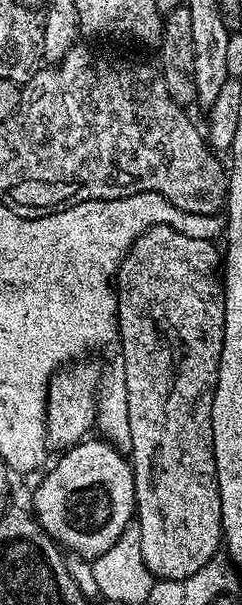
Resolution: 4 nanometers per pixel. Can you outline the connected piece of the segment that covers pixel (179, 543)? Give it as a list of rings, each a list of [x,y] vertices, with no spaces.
[[[159,225],[150,231],[146,231],[136,242],[128,249],[127,257],[120,260],[120,267],[116,270],[114,278],[114,288],[116,290],[116,316],[118,318],[118,353],[124,359],[124,374],[126,375],[126,395],[128,396],[128,410],[130,411],[130,443],[132,444],[132,452],[130,454],[130,464],[132,466],[132,474],[134,475],[134,483],[136,484],[136,512],[135,520],[138,522],[140,530],[140,538],[142,539],[142,559],[146,563],[146,567],[152,572],[153,578],[163,579],[166,581],[177,581],[184,579],[190,575],[194,575],[194,571],[198,571],[202,567],[206,567],[206,563],[210,563],[217,556],[216,553],[222,549],[222,503],[220,502],[220,492],[218,491],[218,479],[216,478],[216,460],[214,459],[214,451],[212,450],[212,400],[214,399],[214,391],[216,390],[216,380],[218,379],[218,371],[220,370],[220,356],[222,355],[222,347],[224,346],[224,286],[222,284],[222,253],[218,248],[215,249],[210,242],[204,237],[192,237],[191,232],[183,233],[182,231],[174,231],[168,225]]]

